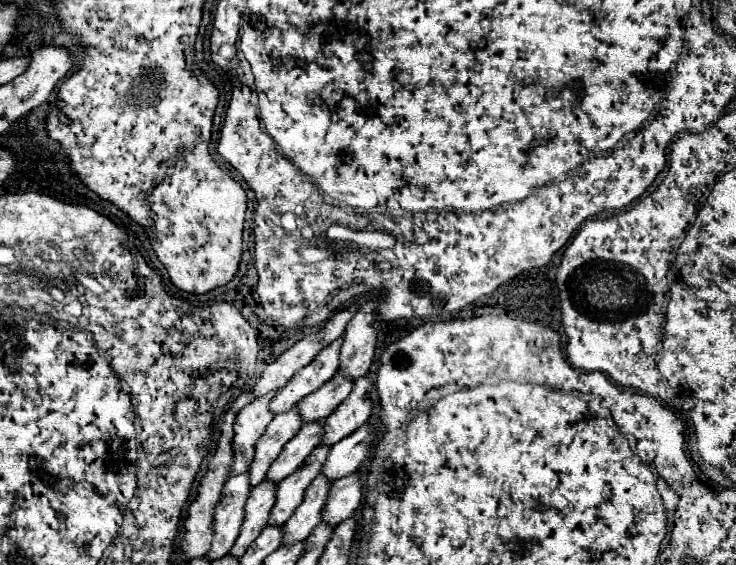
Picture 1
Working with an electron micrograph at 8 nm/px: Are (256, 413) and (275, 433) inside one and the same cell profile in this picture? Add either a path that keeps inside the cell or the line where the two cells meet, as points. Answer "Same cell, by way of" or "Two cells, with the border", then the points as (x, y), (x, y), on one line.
Two cells, with the border (249, 471), (254, 461), (256, 444), (259, 443), (268, 424), (272, 422), (275, 415)

